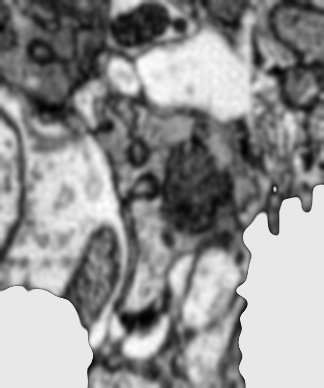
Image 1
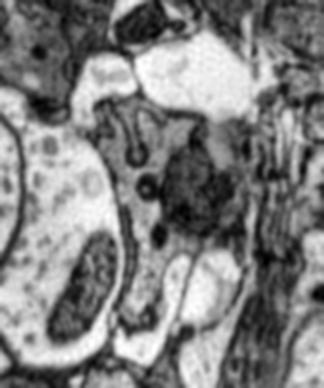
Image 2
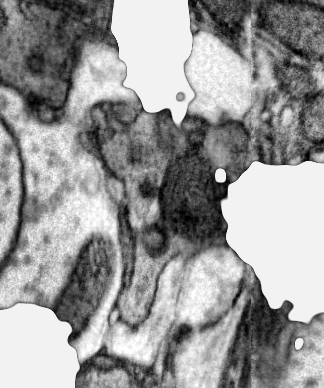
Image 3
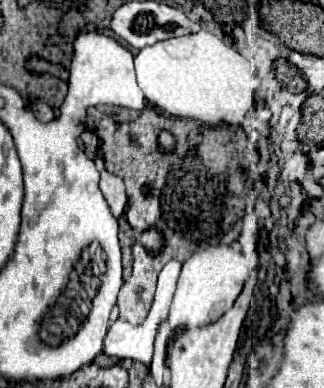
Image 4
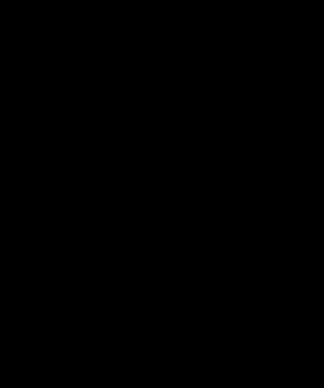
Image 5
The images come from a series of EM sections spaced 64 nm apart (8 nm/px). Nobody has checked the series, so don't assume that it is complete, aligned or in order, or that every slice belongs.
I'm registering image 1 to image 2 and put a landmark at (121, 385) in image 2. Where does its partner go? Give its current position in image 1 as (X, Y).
(121, 385)

